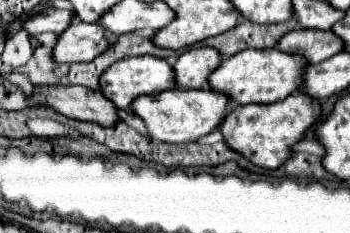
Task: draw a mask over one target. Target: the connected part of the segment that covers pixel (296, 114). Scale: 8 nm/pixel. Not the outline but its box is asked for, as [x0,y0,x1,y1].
[217,92,319,170]

